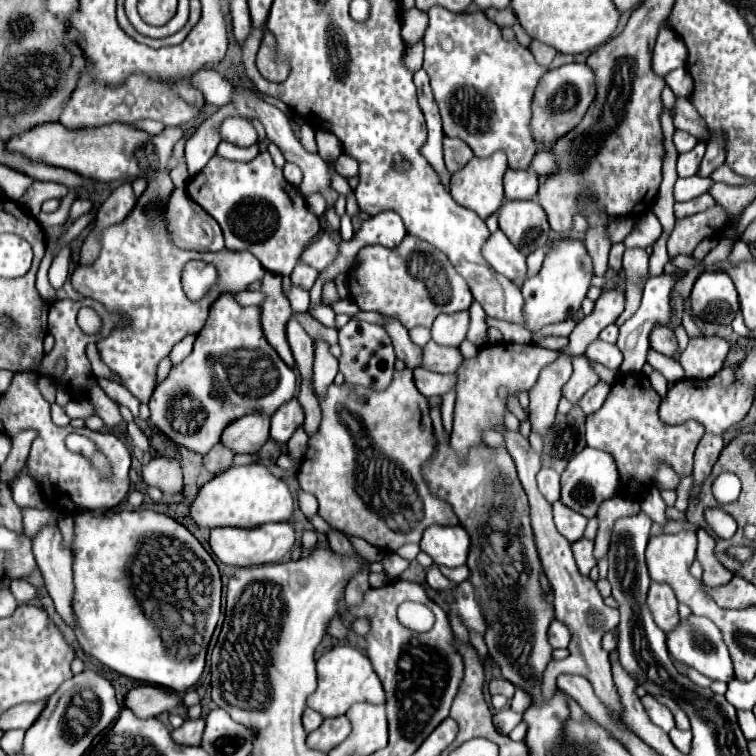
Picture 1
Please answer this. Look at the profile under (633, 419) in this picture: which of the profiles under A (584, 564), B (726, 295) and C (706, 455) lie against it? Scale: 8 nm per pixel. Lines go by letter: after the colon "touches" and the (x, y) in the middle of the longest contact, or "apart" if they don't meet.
A: touches (593, 549)
B: apart
C: touches (694, 452)

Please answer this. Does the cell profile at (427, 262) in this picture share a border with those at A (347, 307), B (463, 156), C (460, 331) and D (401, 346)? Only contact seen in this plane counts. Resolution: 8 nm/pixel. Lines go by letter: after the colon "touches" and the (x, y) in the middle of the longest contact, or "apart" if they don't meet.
A: touches (355, 302)
B: apart
C: touches (447, 313)
D: touches (398, 320)

